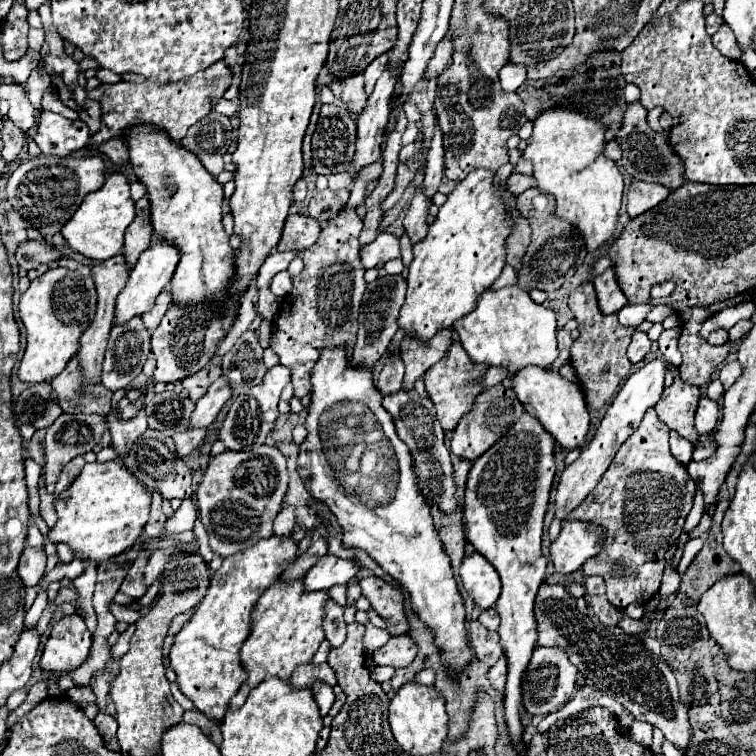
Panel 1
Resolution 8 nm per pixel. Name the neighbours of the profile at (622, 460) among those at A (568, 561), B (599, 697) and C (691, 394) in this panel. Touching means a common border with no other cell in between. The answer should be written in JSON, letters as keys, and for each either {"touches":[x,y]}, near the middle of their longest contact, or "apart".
{"A":{"touches":[596,553]},"B":"apart","C":{"touches":[661,419]}}

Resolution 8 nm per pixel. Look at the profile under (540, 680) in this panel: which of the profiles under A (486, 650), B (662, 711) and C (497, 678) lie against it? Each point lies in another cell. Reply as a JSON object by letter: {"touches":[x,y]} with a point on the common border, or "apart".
{"A":"apart","B":{"touches":[564,652]},"C":"apart"}

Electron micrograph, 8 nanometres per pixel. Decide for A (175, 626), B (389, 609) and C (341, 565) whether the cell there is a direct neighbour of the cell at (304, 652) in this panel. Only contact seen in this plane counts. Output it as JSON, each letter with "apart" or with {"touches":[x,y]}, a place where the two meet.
{"A":"apart","B":"apart","C":{"touches":[310,590]}}

